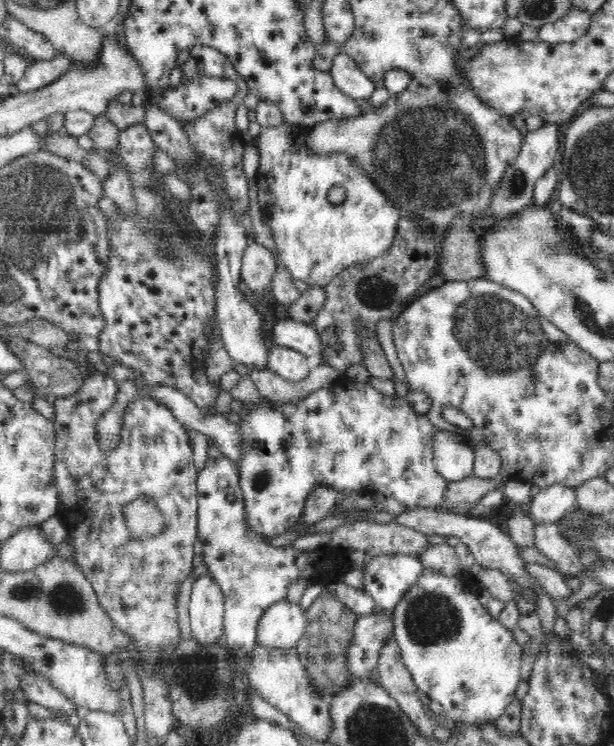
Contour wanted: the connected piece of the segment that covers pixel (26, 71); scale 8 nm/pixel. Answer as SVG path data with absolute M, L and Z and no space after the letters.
M56 52L52 60L34 60L23 65L20 79L16 84L20 93L34 93L56 82L64 72L70 70L71 60Z

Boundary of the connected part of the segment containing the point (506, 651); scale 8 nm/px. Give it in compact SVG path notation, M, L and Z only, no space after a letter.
M426 568L423 574L419 575L416 584L408 587L408 590L402 594L402 600L398 600L398 604L392 608L394 638L401 650L403 663L410 671L412 680L419 688L419 692L424 692L431 700L436 700L438 704L442 705L447 717L447 723L455 722L456 724L466 723L471 725L493 723L506 714L507 706L515 700L514 693L516 692L516 688L518 688L518 684L520 684L520 680L522 680L522 676L520 675L522 674L522 670L520 670L520 666L522 666L522 646L514 639L511 630L504 628L498 619L494 619L494 617L486 611L484 606L478 601L478 596L476 596L474 592L468 592L466 582L464 582L462 578L464 578L464 576L460 576L460 578L456 578L456 576L448 578L443 574L437 574L437 572Z

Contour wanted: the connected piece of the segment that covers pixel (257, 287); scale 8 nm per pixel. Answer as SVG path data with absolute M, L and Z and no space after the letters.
M255 238L248 241L242 256L241 280L248 286L252 296L261 299L270 292L276 262L270 249L253 242L256 242Z

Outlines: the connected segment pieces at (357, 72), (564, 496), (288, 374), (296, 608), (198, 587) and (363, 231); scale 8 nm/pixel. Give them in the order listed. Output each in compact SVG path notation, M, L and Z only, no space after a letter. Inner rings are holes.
M338 54L334 57L330 74L335 86L354 100L370 100L376 90L374 80L362 72L356 62L346 54Z
M554 484L540 488L540 493L532 497L530 512L540 524L554 524L576 508L576 488Z
M272 346L268 355L267 368L286 380L300 382L310 374L306 358L305 354L291 348Z
M282 600L272 604L261 616L256 630L256 644L281 649L296 647L308 626L299 604Z
M210 575L192 584L189 602L191 634L196 641L216 643L223 637L224 595Z
M282 123L265 128L259 134L259 168L257 170L257 198L264 222L270 227L270 234L276 245L279 260L294 280L302 280L308 286L326 286L330 278L342 270L382 256L397 240L398 220L402 212L386 195L375 186L370 175L358 167L348 153L318 154L308 147L307 127L294 123ZM342 186L346 199L339 205L328 201L328 190Z

